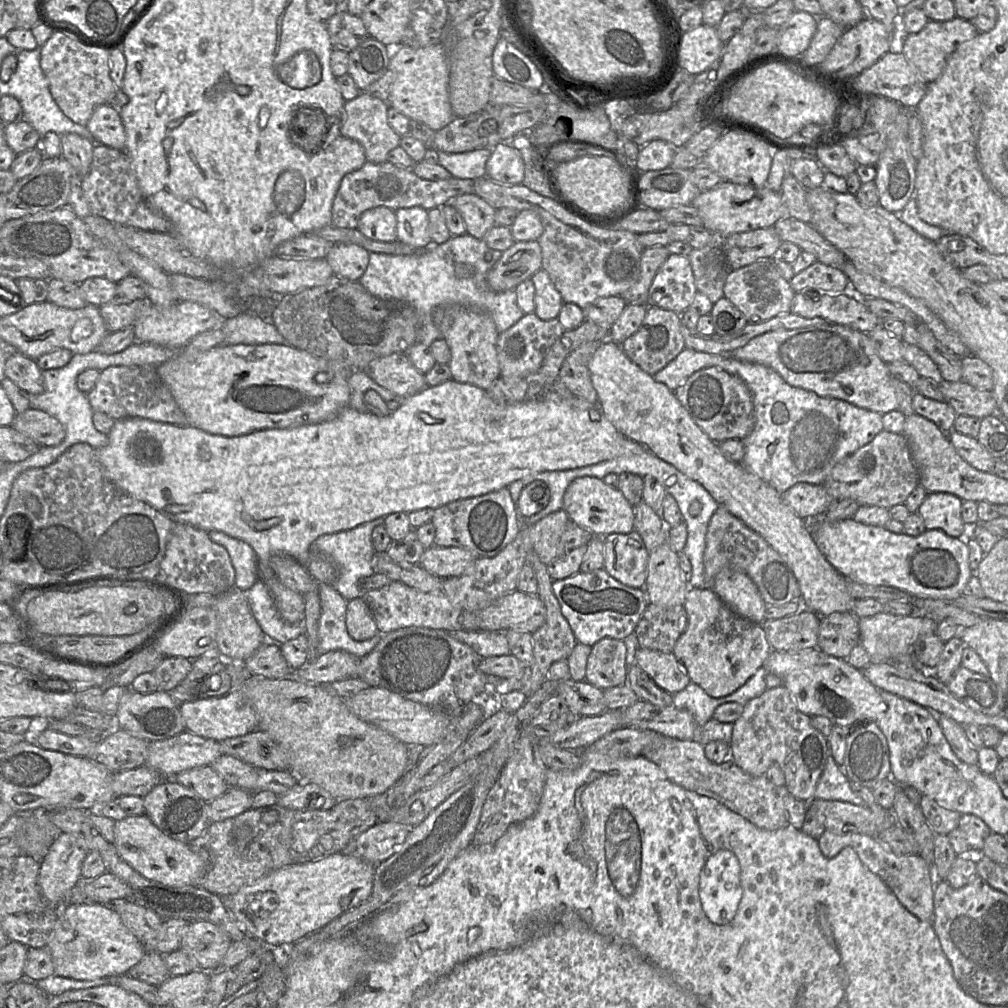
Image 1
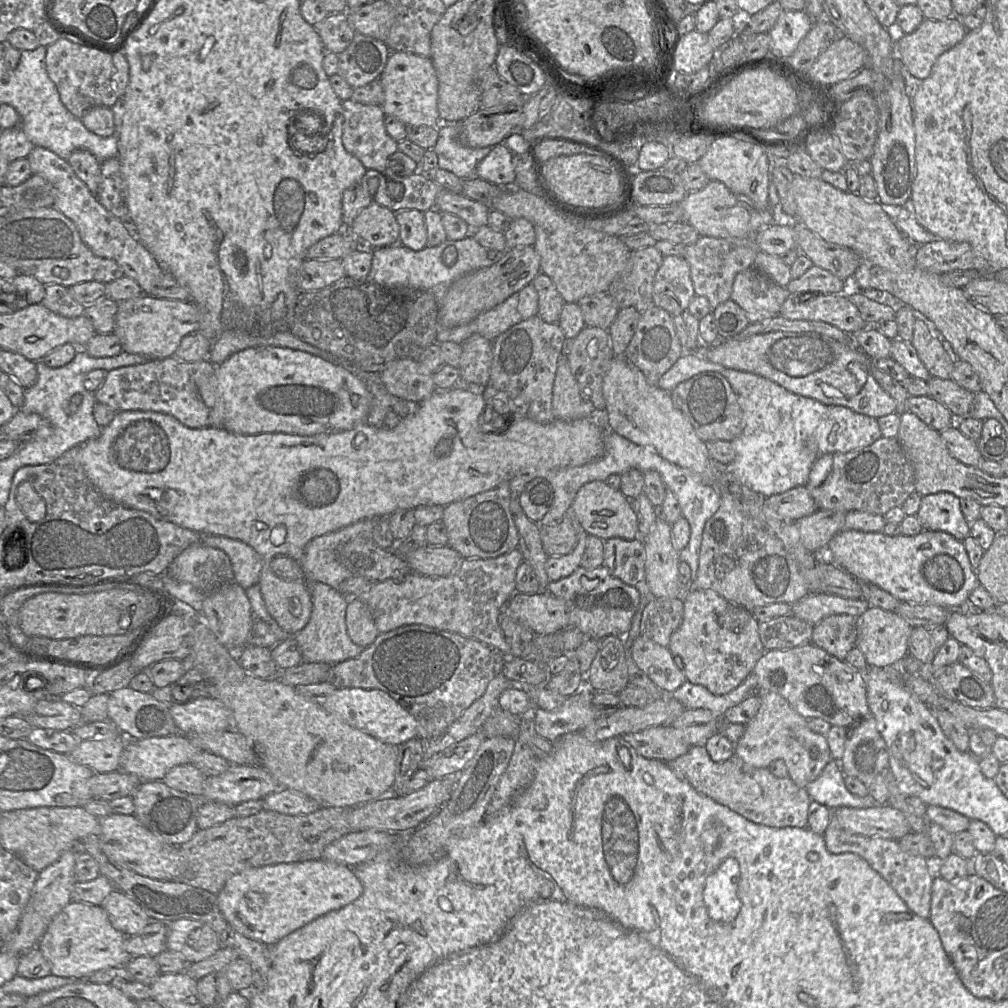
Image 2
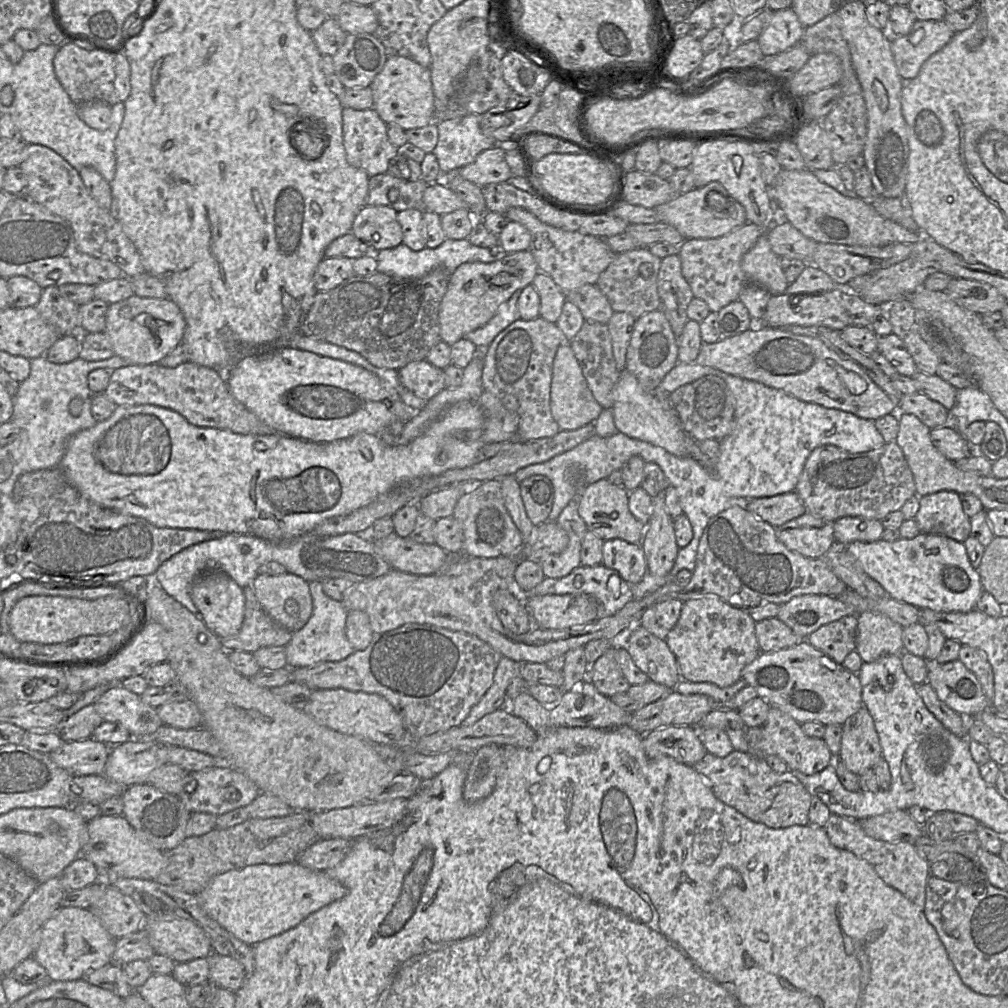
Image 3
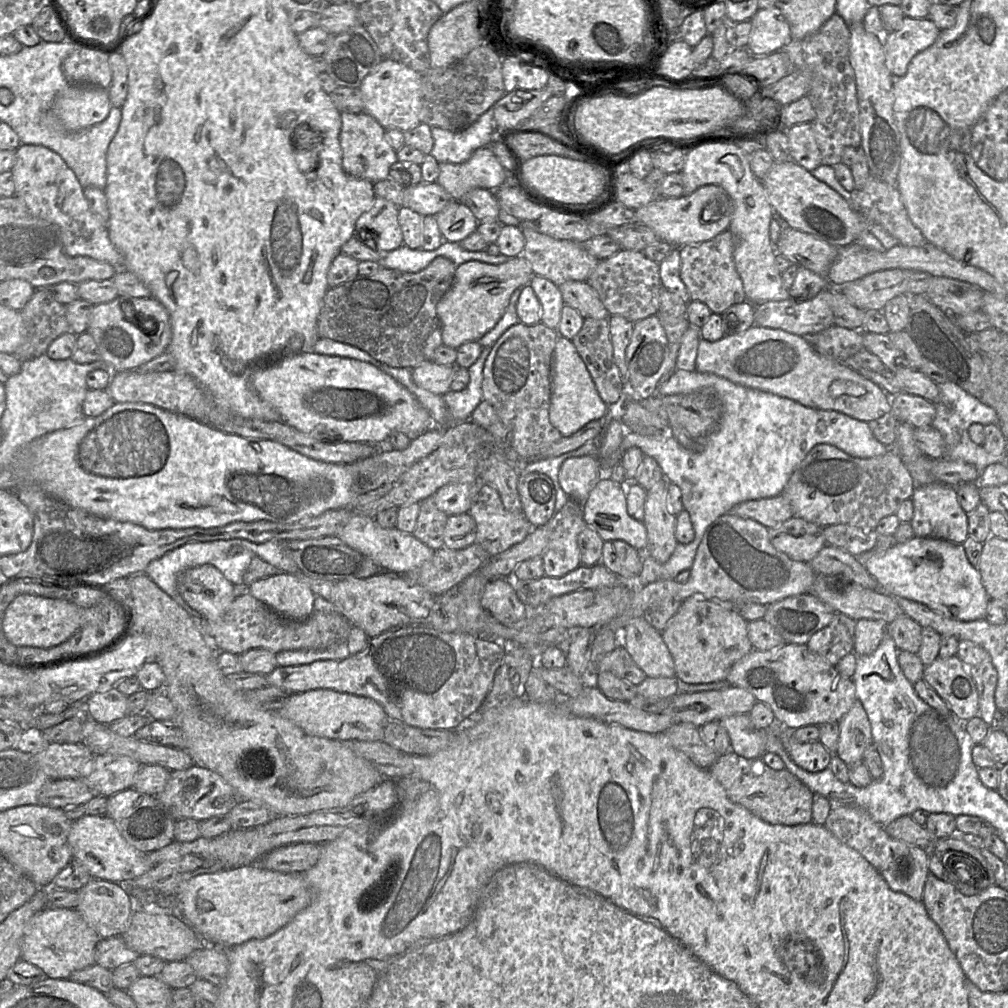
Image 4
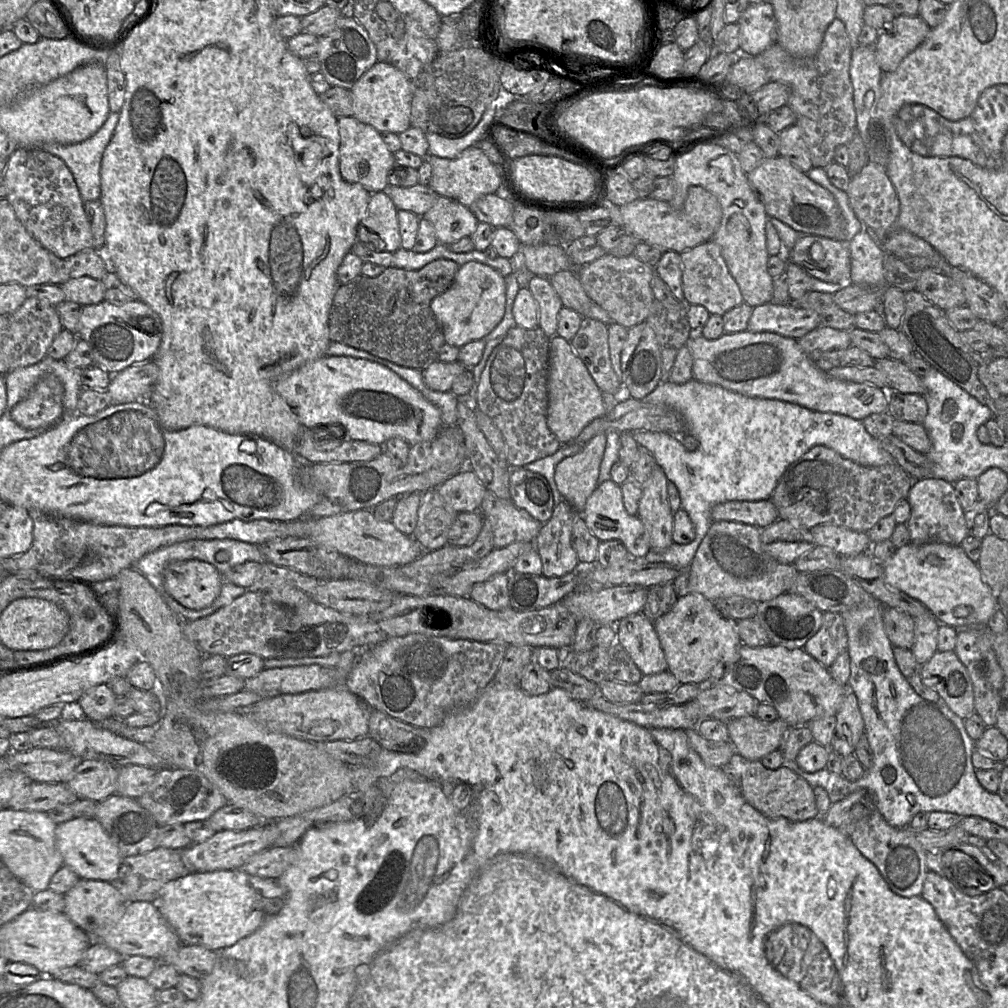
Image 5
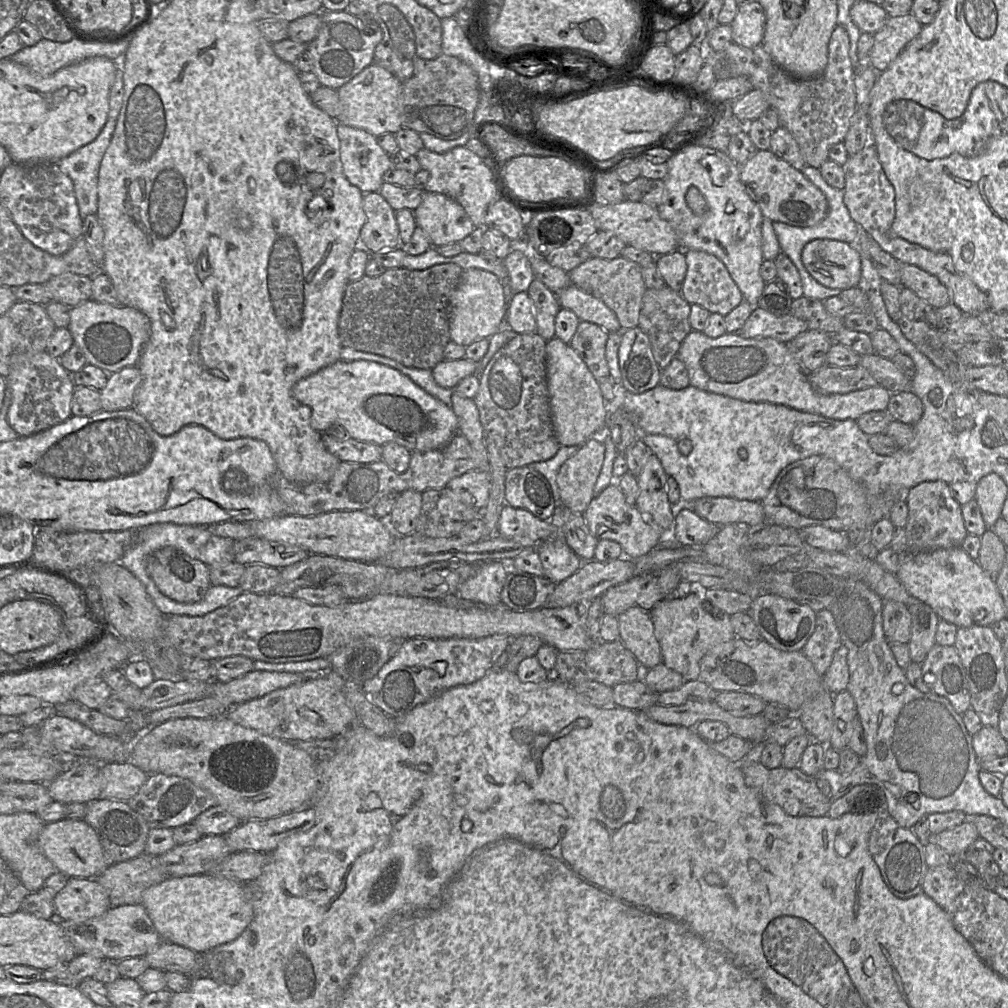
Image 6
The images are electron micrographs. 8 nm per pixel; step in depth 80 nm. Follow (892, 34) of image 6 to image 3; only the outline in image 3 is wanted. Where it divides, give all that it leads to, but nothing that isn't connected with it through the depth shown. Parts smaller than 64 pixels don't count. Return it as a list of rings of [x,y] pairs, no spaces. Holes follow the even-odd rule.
[[[916,20],[908,34],[891,36],[891,50],[901,78],[914,79],[923,63],[941,50],[953,35],[954,31],[944,20]]]

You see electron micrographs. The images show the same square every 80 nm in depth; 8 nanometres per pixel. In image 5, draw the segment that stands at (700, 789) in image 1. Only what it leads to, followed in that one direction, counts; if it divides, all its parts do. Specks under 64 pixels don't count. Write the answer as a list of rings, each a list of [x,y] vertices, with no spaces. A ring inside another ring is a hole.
[[[737,753],[721,768],[744,799],[766,817],[784,817],[791,821],[806,821],[818,817],[814,788],[792,769],[785,766],[769,769],[760,760],[751,761]]]

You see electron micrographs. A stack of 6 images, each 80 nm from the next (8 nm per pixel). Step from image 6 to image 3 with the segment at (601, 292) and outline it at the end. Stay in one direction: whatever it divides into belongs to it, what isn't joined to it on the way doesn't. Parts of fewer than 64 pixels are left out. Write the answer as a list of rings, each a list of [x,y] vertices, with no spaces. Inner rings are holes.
[[[648,247],[616,254],[613,261],[600,275],[597,287],[607,297],[614,312],[626,312],[634,318],[661,308],[657,279],[662,259],[653,255]]]

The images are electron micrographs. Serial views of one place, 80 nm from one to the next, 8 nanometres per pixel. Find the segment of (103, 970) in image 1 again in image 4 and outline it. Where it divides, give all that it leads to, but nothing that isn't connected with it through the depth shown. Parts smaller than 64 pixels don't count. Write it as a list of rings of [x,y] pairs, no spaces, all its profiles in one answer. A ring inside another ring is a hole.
[[[45,908],[25,927],[21,959],[38,966],[50,978],[67,979],[74,971],[95,964],[95,947],[100,939],[77,909]]]

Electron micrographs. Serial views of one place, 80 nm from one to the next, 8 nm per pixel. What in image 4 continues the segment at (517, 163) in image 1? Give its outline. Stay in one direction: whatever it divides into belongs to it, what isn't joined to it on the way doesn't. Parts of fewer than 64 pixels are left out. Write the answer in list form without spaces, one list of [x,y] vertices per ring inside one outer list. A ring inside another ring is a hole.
[[[481,147],[475,150],[471,157],[463,163],[440,163],[436,182],[449,193],[452,199],[461,201],[463,196],[474,188],[497,190],[507,182],[507,171],[489,147]]]

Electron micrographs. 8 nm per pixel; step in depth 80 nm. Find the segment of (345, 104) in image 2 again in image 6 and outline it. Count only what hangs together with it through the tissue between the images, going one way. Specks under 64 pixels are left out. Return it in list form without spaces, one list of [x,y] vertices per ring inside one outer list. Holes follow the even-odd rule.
[[[337,122],[340,160],[347,180],[363,193],[378,192],[384,173],[391,168],[390,155],[369,132]]]

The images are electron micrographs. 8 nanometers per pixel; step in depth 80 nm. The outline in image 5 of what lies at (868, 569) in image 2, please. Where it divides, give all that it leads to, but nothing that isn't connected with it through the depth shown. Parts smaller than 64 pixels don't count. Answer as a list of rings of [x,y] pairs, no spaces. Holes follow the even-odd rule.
[[[940,542],[909,544],[896,549],[893,556],[882,562],[886,583],[920,601],[935,616],[940,624],[963,629],[966,627],[987,627],[992,615],[999,609],[997,596],[984,582],[978,564],[973,562],[961,545]]]

